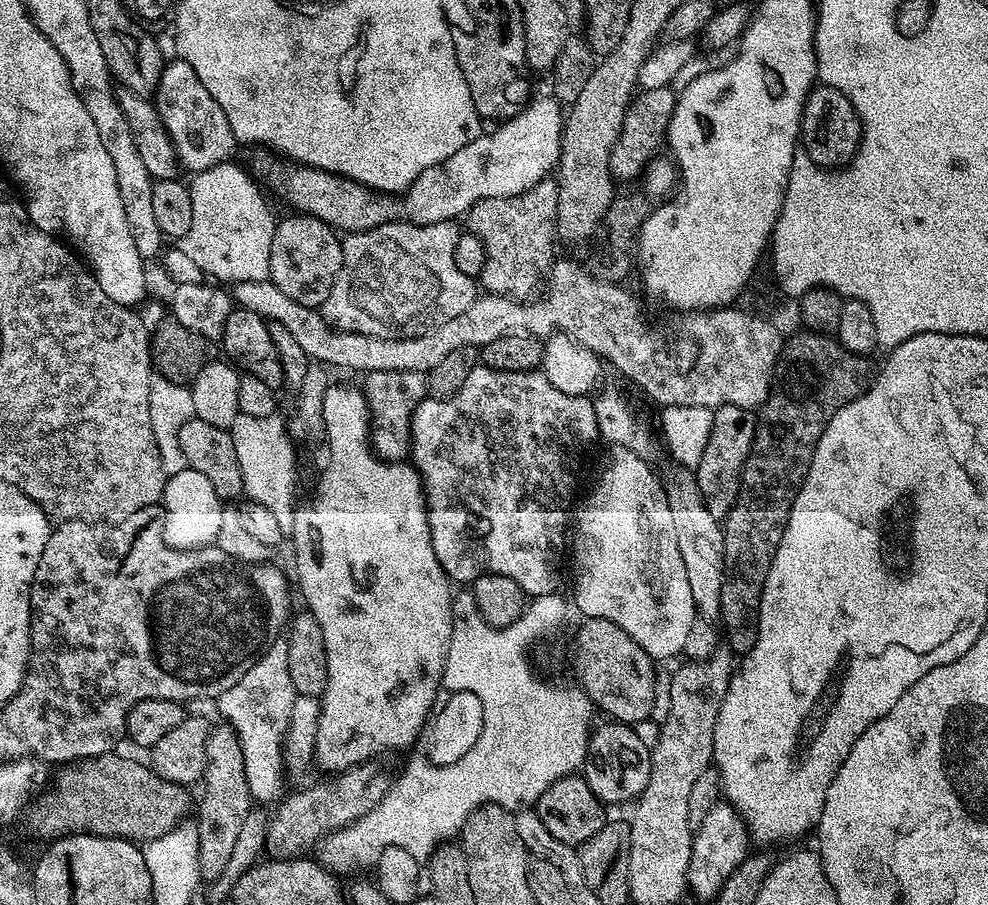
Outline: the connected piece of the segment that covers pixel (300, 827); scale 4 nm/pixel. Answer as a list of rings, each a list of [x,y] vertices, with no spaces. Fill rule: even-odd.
[[[367,763],[349,768],[348,771],[339,773],[333,779],[336,780],[333,784],[316,784],[313,788],[292,792],[288,797],[285,795],[275,805],[276,813],[270,816],[266,833],[267,855],[272,858],[299,857],[299,844],[311,845],[328,833],[337,832],[339,828],[345,828],[347,824],[365,816],[378,799],[378,792],[372,789],[376,784],[376,772],[372,767],[371,763]]]

